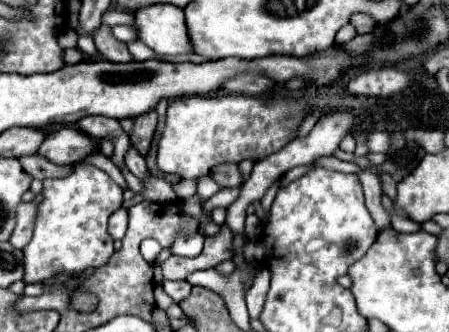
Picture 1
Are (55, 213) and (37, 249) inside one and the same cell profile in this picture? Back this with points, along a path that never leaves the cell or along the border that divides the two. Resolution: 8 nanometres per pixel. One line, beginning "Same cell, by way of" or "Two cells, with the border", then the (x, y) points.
Same cell, by way of (43, 232)

